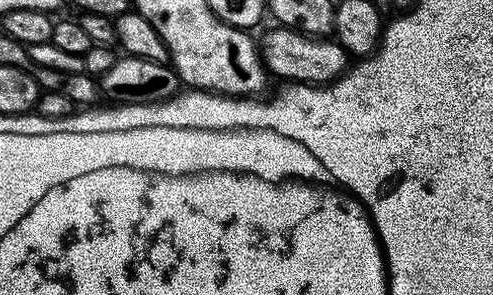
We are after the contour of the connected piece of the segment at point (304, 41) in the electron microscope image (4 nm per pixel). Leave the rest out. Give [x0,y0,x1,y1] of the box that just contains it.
[259,26,351,86]

